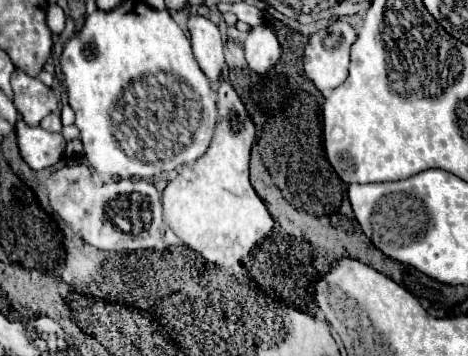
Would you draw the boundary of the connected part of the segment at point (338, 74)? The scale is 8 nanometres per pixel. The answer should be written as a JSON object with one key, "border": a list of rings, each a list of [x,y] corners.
{"border":[[[337,21],[333,27],[329,29],[321,29],[317,33],[311,35],[307,47],[305,47],[305,57],[303,57],[303,69],[307,73],[307,77],[313,81],[313,85],[323,93],[331,93],[335,87],[339,87],[345,79],[347,79],[347,69],[349,69],[349,53],[351,53],[351,45],[355,43],[355,29],[345,23],[345,21]]]}

